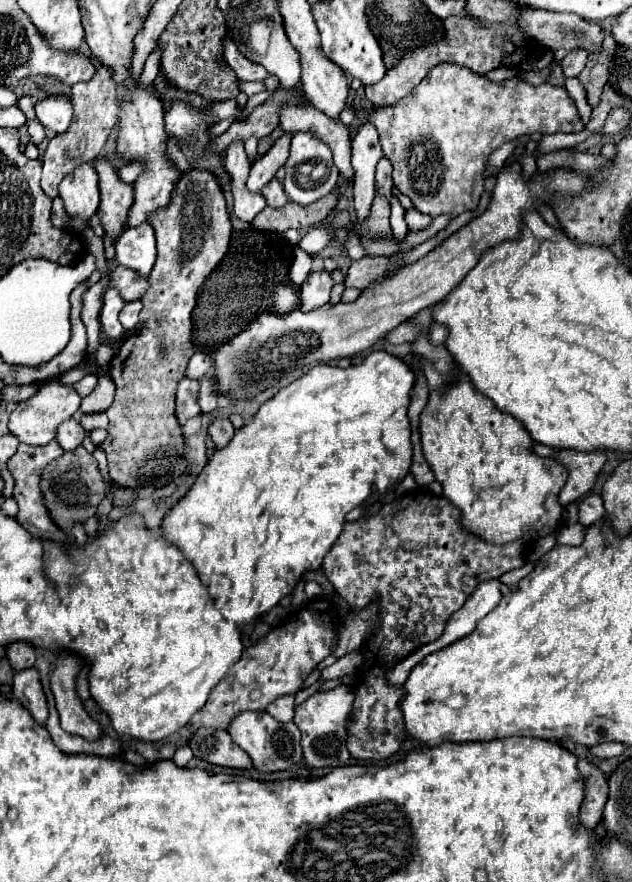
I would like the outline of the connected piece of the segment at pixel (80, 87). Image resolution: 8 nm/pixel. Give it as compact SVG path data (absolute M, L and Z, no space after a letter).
M100 66L92 80L78 82L72 86L72 104L74 104L72 124L64 134L58 134L54 136L54 140L50 140L42 162L42 190L50 198L58 196L60 182L68 174L72 174L74 168L78 168L84 162L92 162L100 154L112 128L116 126L118 96L122 96L122 88L118 88L114 80L110 80L110 70L106 66Z

